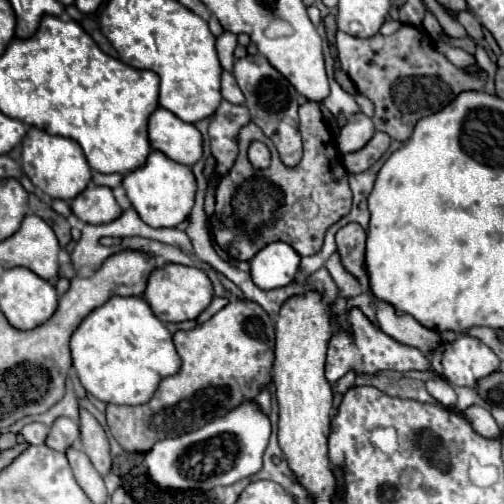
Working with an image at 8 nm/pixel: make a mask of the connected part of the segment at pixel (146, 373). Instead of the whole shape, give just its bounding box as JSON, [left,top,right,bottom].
[71,296,181,404]

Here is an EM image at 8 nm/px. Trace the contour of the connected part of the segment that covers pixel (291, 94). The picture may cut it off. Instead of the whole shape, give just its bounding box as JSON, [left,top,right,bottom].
[233,54,303,168]

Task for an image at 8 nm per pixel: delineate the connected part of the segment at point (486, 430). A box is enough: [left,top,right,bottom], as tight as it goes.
[463,406,501,438]

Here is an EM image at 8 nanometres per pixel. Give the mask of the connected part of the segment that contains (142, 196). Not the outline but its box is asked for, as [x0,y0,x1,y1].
[121,152,197,228]

